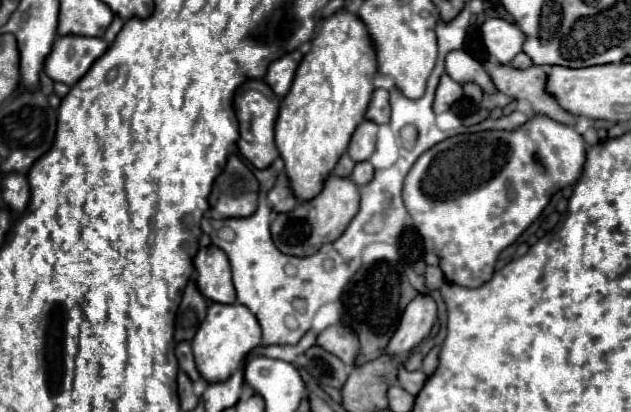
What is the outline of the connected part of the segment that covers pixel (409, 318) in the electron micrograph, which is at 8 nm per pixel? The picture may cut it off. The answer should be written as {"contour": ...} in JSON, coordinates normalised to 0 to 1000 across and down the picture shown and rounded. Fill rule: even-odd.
{"contour":[[[662,714],[643,748],[631,806],[618,825],[618,859],[643,859],[681,811],[691,782],[691,733],[681,714]]]}

